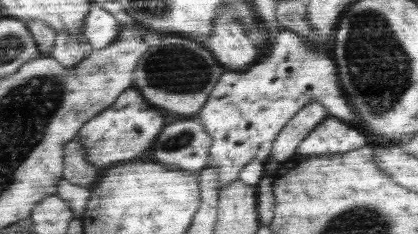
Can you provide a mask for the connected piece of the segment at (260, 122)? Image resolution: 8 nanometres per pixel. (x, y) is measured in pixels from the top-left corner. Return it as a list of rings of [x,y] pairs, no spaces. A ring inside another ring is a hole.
[[[281,27],[275,36],[274,43],[269,53],[260,56],[259,60],[246,70],[225,70],[220,75],[221,85],[217,85],[217,93],[209,98],[209,105],[200,109],[195,117],[201,120],[203,129],[211,136],[212,144],[209,148],[209,164],[216,167],[218,174],[218,189],[220,189],[239,177],[240,169],[252,159],[266,162],[272,153],[272,145],[276,137],[280,135],[288,125],[288,121],[308,103],[317,102],[325,106],[330,116],[340,120],[358,120],[358,115],[349,97],[344,93],[340,85],[340,76],[336,68],[336,62],[331,60],[327,54],[318,52],[302,34],[298,34],[289,28]]]

